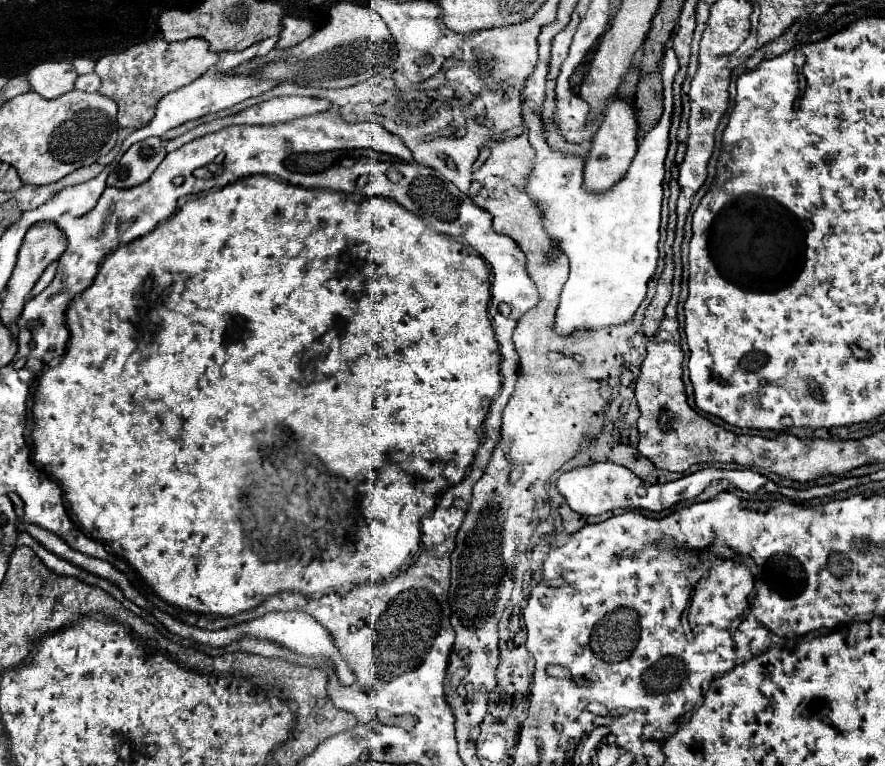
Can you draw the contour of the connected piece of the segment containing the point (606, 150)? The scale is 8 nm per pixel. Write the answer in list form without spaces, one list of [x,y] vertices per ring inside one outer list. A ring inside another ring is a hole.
[[[614,98],[614,102],[608,106],[608,112],[592,140],[592,150],[586,156],[586,164],[584,164],[586,190],[590,190],[592,194],[602,194],[604,190],[620,182],[620,178],[626,176],[626,170],[630,168],[630,162],[636,156],[636,146],[638,146],[636,134],[638,134],[638,124],[634,118],[634,108],[620,98]]]

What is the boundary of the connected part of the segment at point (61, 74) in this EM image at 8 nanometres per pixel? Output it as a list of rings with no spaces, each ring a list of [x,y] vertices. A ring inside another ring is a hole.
[[[50,60],[30,70],[30,86],[44,98],[58,98],[74,90],[78,72],[68,60]]]

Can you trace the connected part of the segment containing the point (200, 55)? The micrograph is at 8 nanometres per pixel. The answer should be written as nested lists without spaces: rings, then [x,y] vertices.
[[[152,38],[124,52],[110,52],[102,56],[96,62],[96,74],[102,78],[100,92],[118,104],[118,124],[122,128],[142,128],[152,120],[154,110],[166,92],[190,84],[208,68],[212,68],[216,60],[218,54],[210,52],[208,44],[202,38],[170,44],[162,38]]]

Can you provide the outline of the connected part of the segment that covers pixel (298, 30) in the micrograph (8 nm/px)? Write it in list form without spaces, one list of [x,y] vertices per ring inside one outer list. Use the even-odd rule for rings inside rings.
[[[286,16],[282,20],[282,32],[280,32],[280,40],[278,40],[276,48],[296,46],[298,42],[306,40],[312,32],[314,32],[314,26],[308,20],[300,20],[300,18],[294,18],[294,16]]]

